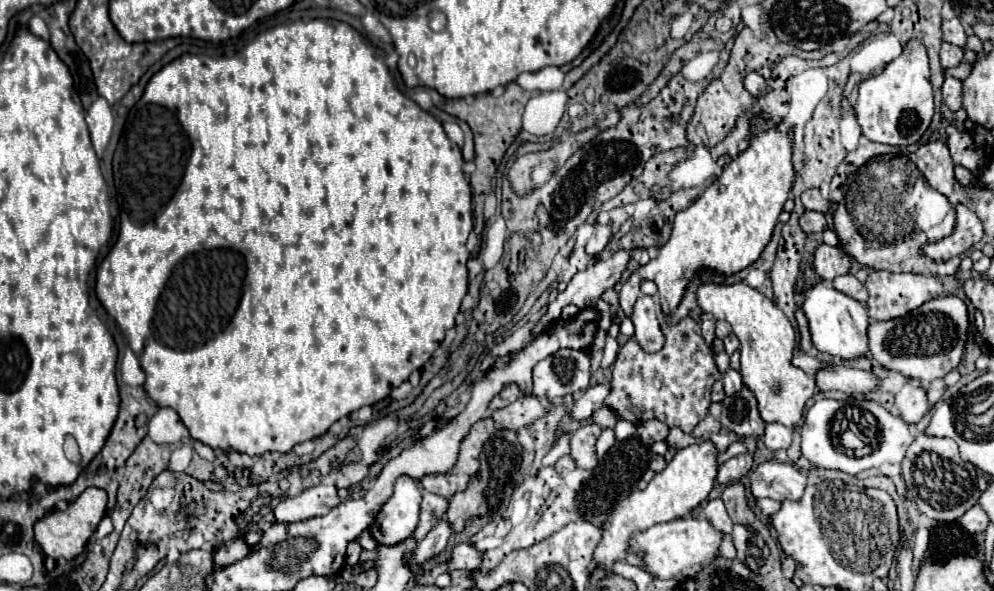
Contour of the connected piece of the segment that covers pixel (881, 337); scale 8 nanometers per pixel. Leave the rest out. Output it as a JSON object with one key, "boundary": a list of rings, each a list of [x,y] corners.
{"boundary":[[[941,296],[925,302],[917,310],[887,322],[873,322],[869,328],[871,356],[887,370],[901,372],[909,378],[929,384],[931,380],[945,378],[955,370],[965,354],[969,330],[969,312],[965,300],[959,296]]]}

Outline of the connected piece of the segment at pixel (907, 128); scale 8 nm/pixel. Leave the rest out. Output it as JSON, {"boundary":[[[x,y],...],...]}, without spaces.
{"boundary":[[[909,40],[903,54],[889,62],[885,70],[859,84],[859,96],[855,104],[855,116],[863,130],[863,136],[873,142],[891,146],[911,146],[931,124],[935,112],[933,86],[929,82],[929,58],[921,40]]]}

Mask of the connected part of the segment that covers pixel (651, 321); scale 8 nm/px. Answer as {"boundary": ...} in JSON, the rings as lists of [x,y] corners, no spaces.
{"boundary":[[[641,296],[635,302],[633,316],[635,324],[635,340],[643,348],[643,352],[655,354],[663,348],[665,344],[665,334],[661,330],[661,312],[657,306],[657,300],[653,296]]]}

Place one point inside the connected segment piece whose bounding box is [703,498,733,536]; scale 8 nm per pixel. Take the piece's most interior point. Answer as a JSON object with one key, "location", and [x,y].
{"location":[714,510]}

